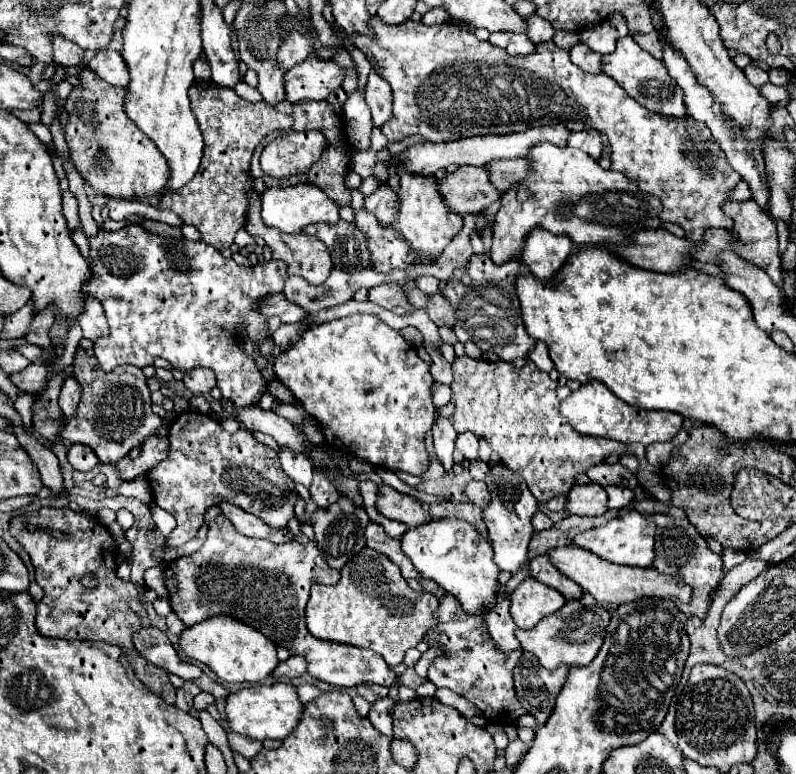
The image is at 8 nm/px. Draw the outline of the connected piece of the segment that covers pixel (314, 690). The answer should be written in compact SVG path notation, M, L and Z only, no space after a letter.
M302 684L302 686L298 686L298 694L300 694L300 698L302 698L302 702L310 702L310 700L314 700L316 696L320 696L320 688L318 686L312 686L312 684Z

